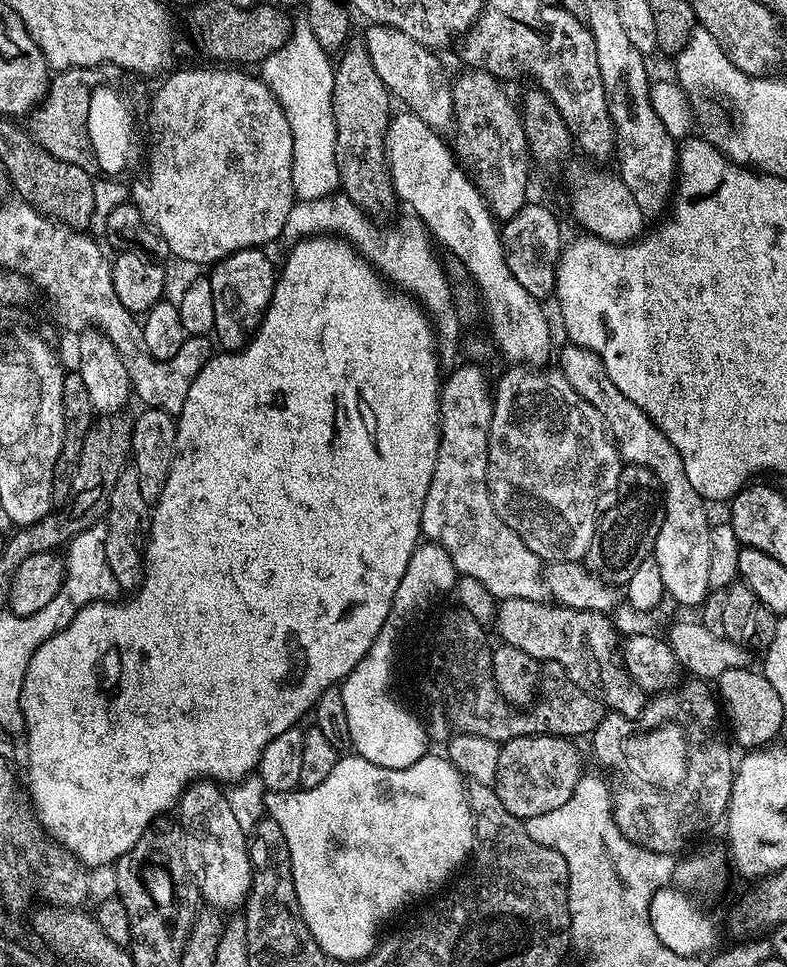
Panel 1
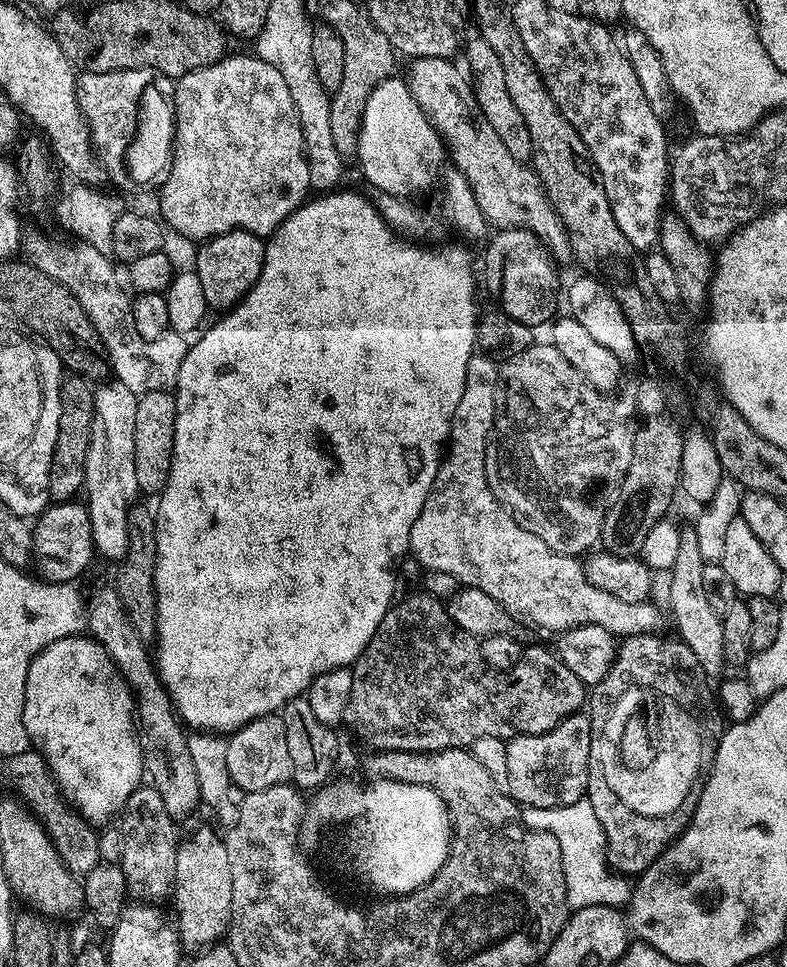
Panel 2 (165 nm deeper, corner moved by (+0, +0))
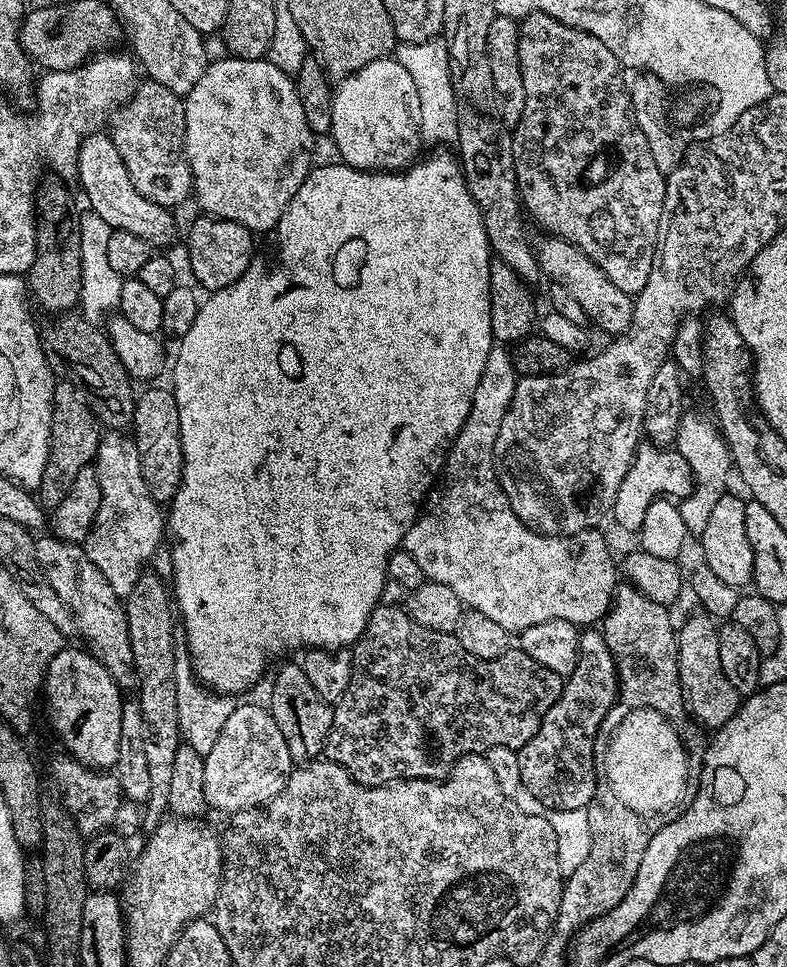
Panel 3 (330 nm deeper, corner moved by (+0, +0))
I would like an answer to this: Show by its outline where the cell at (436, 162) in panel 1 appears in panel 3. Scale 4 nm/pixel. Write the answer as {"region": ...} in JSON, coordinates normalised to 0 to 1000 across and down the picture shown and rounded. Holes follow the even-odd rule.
{"region":[[[503,61],[470,64],[426,88],[419,145],[427,148],[428,162],[436,169],[461,178],[507,178],[535,160],[531,93]]]}

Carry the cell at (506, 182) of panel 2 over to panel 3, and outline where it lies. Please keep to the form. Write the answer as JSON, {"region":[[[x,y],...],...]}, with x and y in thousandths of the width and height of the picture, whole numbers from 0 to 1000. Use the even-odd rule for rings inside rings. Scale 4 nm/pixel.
{"region":[[[691,246],[687,252],[680,253],[681,266],[686,272],[687,282],[693,286],[698,285],[705,297],[719,300],[734,316],[740,316],[742,326],[748,336],[759,335],[767,343],[774,343],[774,349],[781,350],[798,342],[803,335],[803,326],[806,325],[806,310],[798,302],[785,300],[770,283],[753,271],[734,254],[729,254],[718,248],[705,246]]]}

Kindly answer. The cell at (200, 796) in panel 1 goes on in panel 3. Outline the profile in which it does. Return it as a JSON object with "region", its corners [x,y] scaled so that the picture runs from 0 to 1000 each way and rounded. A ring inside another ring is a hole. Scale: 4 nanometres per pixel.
{"region":[[[70,552],[50,555],[46,558],[46,576],[51,587],[58,594],[64,606],[84,623],[91,633],[95,653],[107,657],[105,665],[111,673],[126,683],[127,688],[149,701],[166,700],[168,673],[165,672],[165,656],[154,617],[145,614],[140,602],[130,598],[130,592],[114,577],[107,573],[102,563],[91,563],[86,558],[75,558]]]}

